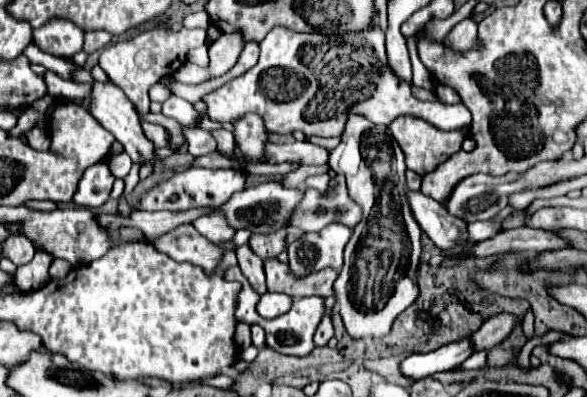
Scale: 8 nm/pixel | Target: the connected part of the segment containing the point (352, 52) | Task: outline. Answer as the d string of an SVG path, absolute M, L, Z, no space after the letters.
M373 23L365 31L337 35L335 39L337 43L325 43L319 37L319 43L315 43L317 39L313 33L299 33L287 27L273 27L259 45L261 57L253 69L201 97L201 101L207 105L207 117L217 123L235 123L247 113L255 113L263 119L267 133L287 135L293 131L303 131L305 135L317 135L317 137L339 137L343 125L347 123L349 113L367 115L367 119L371 119L375 125L389 125L389 121L401 115L413 115L425 119L443 131L466 129L471 124L471 113L463 103L455 105L425 103L411 93L413 85L401 81L387 63L385 33L377 23Z

